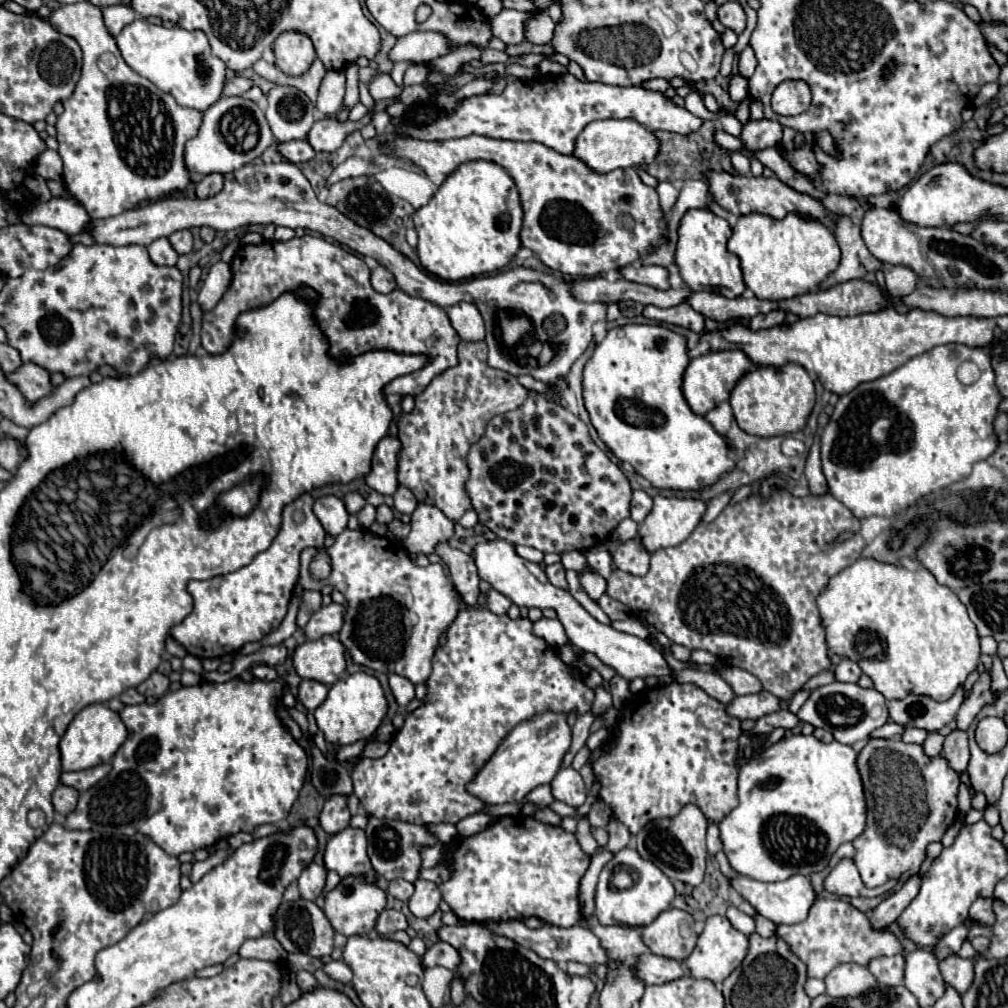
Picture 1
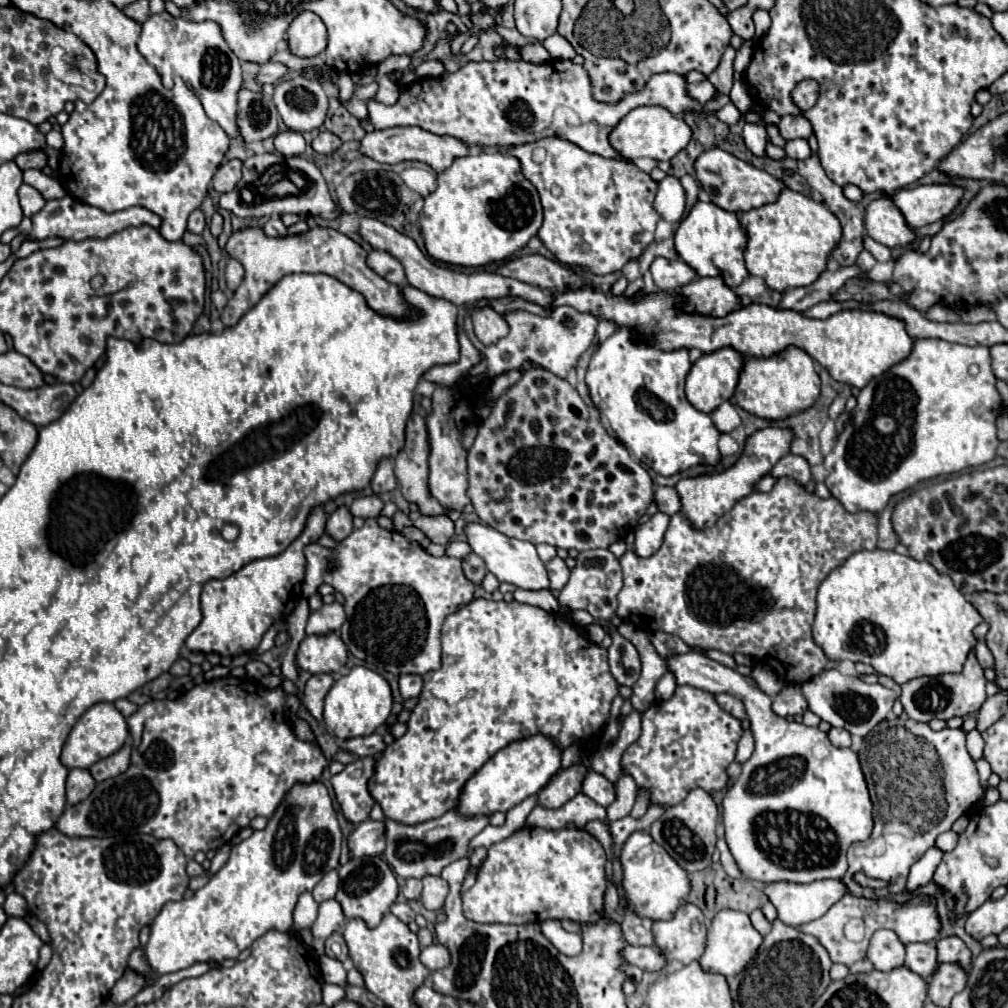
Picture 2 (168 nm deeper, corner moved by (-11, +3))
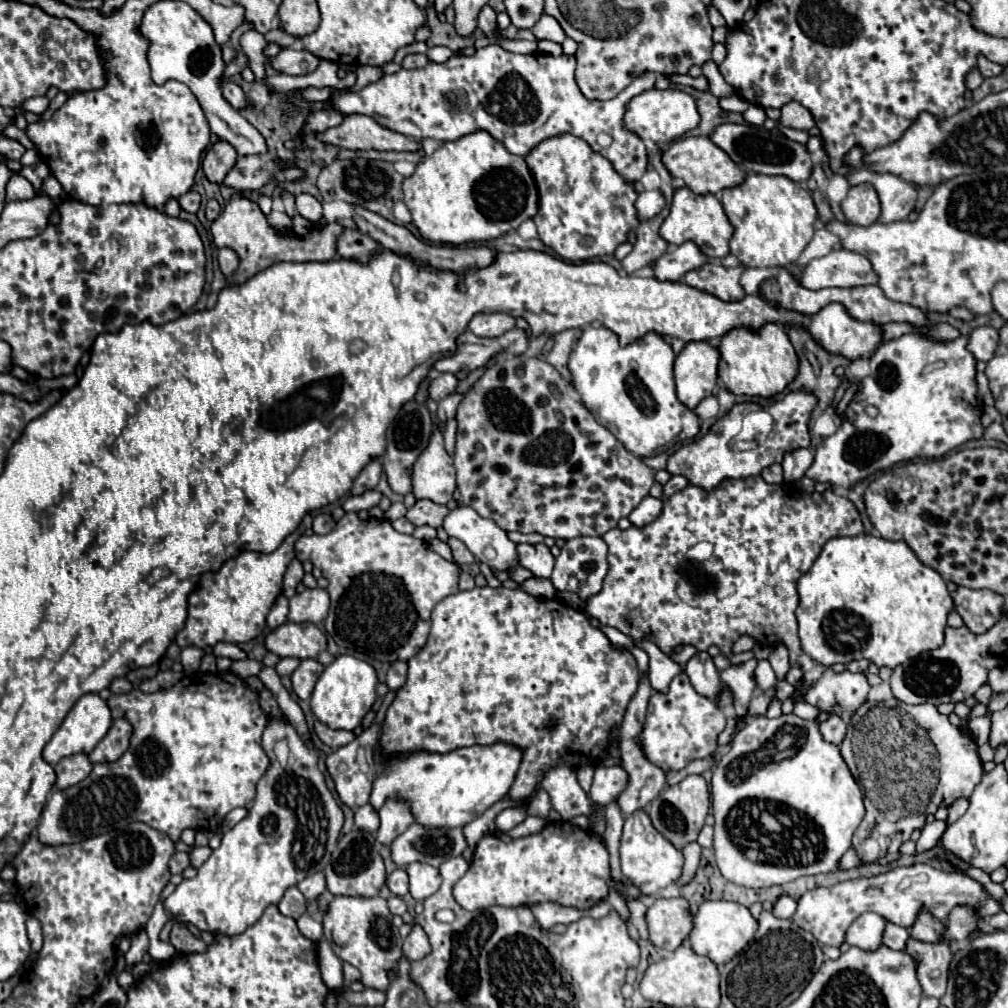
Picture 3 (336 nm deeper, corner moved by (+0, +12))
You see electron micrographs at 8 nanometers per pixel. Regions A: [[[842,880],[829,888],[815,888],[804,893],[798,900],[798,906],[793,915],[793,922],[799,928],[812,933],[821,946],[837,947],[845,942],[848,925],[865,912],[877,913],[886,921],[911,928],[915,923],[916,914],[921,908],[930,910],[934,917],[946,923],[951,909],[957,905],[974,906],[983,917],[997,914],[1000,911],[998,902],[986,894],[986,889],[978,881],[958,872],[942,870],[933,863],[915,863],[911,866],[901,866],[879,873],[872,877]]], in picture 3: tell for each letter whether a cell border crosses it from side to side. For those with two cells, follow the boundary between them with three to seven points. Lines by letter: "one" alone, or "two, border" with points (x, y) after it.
A: one

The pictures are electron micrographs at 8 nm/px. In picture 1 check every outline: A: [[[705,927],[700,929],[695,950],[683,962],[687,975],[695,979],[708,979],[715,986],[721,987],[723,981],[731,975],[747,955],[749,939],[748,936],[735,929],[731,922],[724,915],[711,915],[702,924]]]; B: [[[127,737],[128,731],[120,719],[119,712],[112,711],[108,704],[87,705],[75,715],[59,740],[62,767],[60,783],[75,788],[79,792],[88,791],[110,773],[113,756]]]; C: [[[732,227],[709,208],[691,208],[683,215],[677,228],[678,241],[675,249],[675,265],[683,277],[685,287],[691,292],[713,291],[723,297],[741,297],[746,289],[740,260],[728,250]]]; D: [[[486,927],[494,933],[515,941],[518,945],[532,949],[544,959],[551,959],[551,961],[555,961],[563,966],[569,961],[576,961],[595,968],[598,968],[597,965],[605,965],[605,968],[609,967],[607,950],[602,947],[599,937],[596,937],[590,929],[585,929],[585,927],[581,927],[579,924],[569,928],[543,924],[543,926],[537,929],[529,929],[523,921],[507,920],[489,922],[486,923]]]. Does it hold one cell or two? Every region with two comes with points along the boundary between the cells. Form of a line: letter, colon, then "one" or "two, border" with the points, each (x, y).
A: one
B: two, border (111, 762), (99, 763), (81, 770), (62, 772)
C: one
D: one

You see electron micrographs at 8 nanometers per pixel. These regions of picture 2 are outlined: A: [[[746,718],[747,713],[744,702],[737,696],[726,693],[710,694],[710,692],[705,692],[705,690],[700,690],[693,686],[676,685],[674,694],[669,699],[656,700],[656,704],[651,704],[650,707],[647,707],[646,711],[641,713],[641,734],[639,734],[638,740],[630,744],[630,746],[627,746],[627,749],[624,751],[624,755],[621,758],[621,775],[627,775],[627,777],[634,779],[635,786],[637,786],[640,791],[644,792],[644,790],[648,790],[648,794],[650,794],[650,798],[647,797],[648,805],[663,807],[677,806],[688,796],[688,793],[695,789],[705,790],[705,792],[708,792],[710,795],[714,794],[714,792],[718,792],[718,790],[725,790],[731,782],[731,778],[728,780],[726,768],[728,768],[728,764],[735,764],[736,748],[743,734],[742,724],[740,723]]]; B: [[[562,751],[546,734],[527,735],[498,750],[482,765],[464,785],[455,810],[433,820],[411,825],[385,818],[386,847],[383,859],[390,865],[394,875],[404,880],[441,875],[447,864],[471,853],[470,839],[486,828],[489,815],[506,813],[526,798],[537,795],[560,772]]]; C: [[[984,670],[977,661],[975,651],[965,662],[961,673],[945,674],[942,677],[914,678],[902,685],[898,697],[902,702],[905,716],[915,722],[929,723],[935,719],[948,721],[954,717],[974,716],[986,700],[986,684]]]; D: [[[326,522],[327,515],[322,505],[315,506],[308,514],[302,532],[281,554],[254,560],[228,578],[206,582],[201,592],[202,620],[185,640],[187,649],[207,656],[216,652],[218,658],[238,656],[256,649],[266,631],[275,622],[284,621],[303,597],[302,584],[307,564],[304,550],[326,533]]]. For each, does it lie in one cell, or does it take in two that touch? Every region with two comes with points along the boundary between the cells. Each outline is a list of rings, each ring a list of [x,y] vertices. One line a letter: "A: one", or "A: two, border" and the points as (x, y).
A: two, border (715, 694), (715, 701), (726, 712), (731, 713), (740, 721)
B: two, border (457, 808), (460, 812), (467, 815), (488, 815)
C: one
D: one

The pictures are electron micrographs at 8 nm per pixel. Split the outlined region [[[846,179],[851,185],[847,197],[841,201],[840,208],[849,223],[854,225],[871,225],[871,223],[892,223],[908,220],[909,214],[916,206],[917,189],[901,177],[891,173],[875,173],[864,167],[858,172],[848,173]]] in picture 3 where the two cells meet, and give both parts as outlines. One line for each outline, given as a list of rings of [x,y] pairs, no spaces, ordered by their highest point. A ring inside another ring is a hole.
[[[864,167],[858,172],[848,173],[846,179],[851,186],[861,183],[873,185],[881,205],[879,223],[908,220],[909,214],[916,206],[916,186],[891,173],[879,174]]]
[[[871,183],[850,186],[840,206],[849,223],[861,226],[878,222],[881,211],[876,189]]]

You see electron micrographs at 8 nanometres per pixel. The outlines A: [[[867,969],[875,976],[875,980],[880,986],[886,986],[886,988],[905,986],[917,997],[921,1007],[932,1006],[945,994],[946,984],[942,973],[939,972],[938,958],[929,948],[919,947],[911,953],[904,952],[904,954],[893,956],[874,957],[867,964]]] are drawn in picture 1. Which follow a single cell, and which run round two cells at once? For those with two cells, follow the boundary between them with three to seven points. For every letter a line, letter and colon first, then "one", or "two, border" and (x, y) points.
A: two, border (904, 954), (903, 969), (902, 984)

